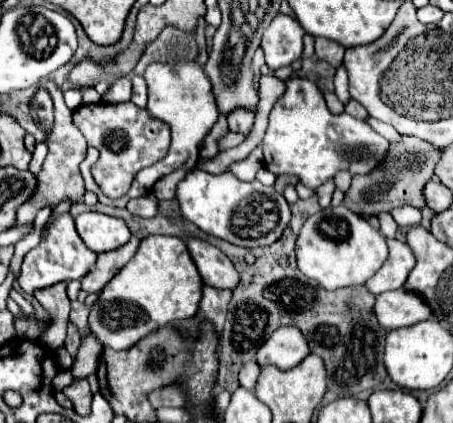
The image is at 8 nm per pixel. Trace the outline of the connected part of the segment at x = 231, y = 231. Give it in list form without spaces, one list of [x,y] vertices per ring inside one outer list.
[[[195,169],[177,185],[177,199],[183,217],[195,223],[201,231],[247,249],[273,245],[291,221],[291,209],[283,195],[259,181],[239,181],[231,173],[211,175]]]

